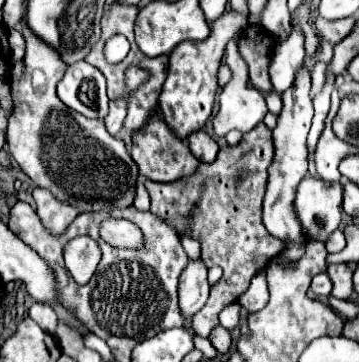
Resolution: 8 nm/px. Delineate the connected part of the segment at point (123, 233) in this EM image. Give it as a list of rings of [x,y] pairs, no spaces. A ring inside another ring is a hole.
[[[107,216],[99,226],[99,234],[107,244],[117,248],[141,248],[143,244],[141,230],[125,218]]]

